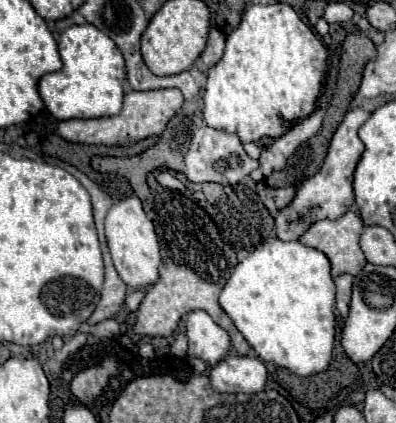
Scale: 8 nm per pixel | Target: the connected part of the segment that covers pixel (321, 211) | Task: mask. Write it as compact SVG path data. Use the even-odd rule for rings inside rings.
M352 108L344 116L342 124L334 132L334 138L328 148L328 156L326 156L320 172L314 174L312 178L308 178L306 182L302 182L302 186L296 192L294 202L276 214L276 218L274 218L276 234L280 240L298 240L302 236L302 232L306 232L306 228L310 228L310 224L314 224L316 220L324 220L324 218L336 220L338 216L342 216L346 210L352 208L352 204L354 204L354 190L352 190L354 170L364 152L364 144L358 138L358 128L368 118L370 118L370 112L364 112L362 108Z

